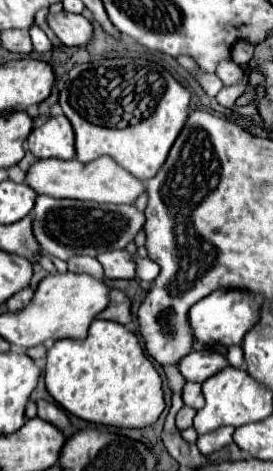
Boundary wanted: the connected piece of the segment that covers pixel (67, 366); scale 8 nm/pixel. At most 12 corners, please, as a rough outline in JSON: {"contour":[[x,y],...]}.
{"contour":[[96,319],[48,351],[46,389],[68,413],[144,429],[162,379],[138,337]]}

